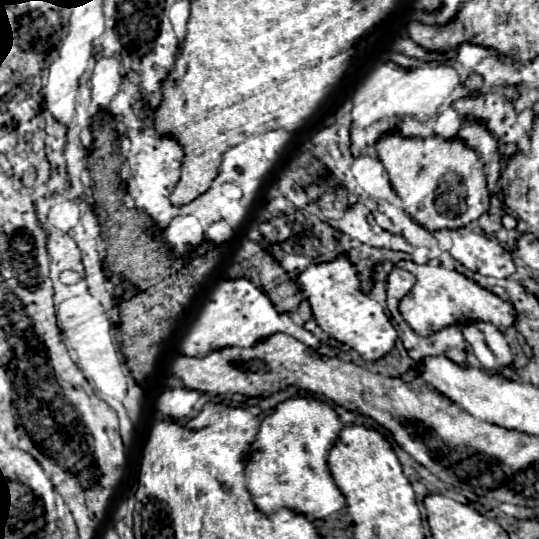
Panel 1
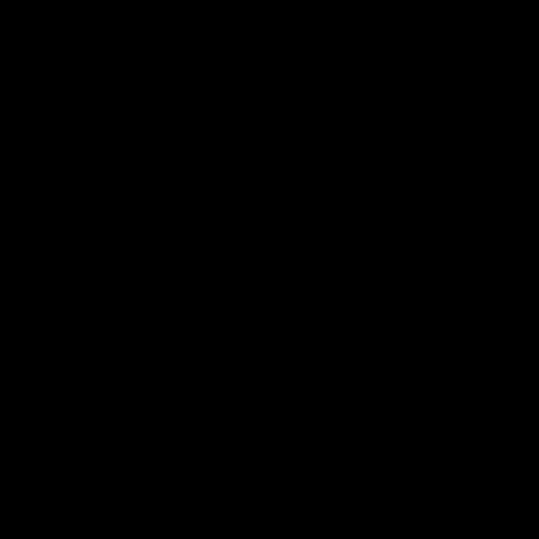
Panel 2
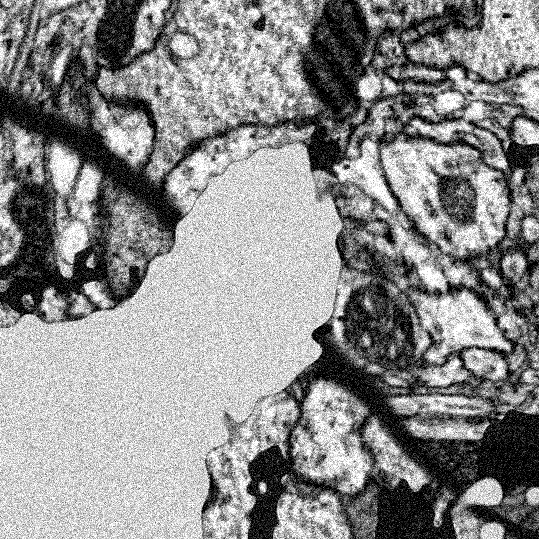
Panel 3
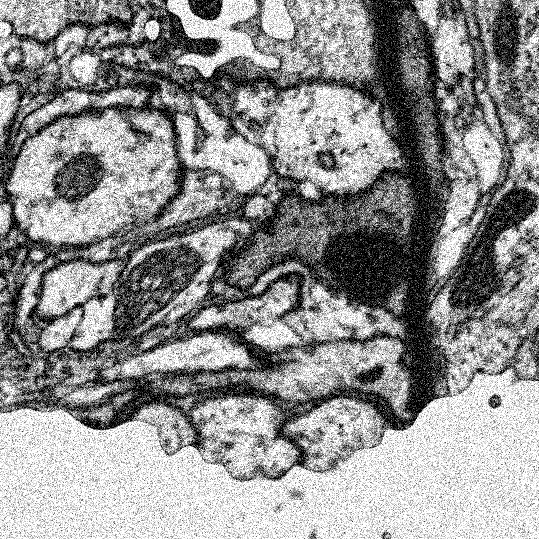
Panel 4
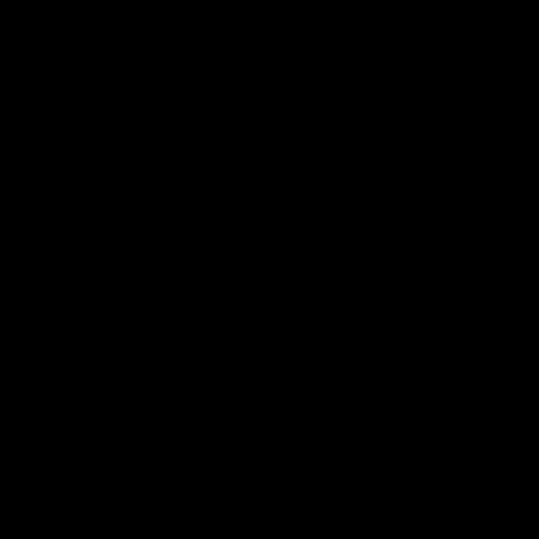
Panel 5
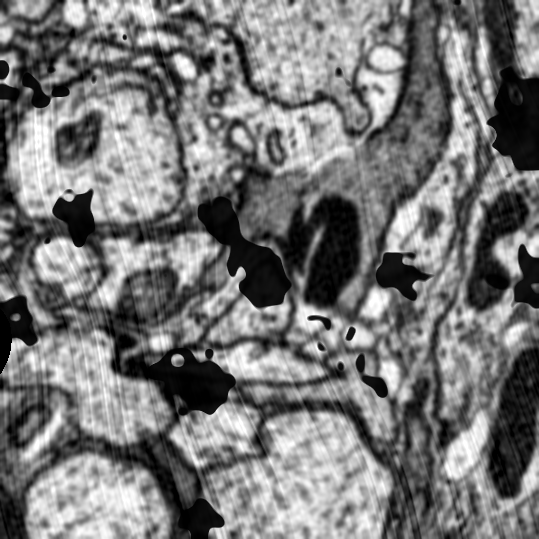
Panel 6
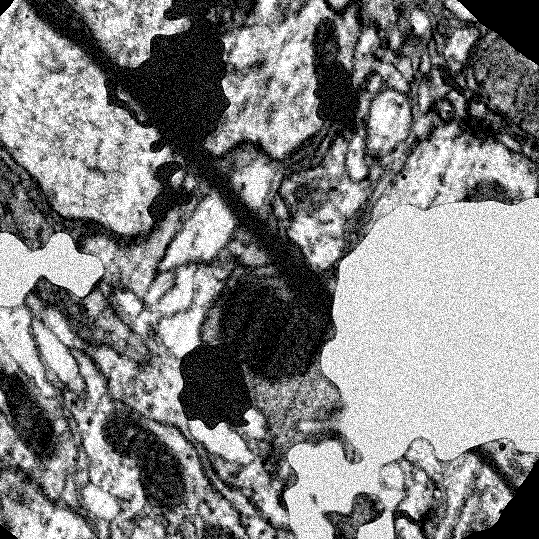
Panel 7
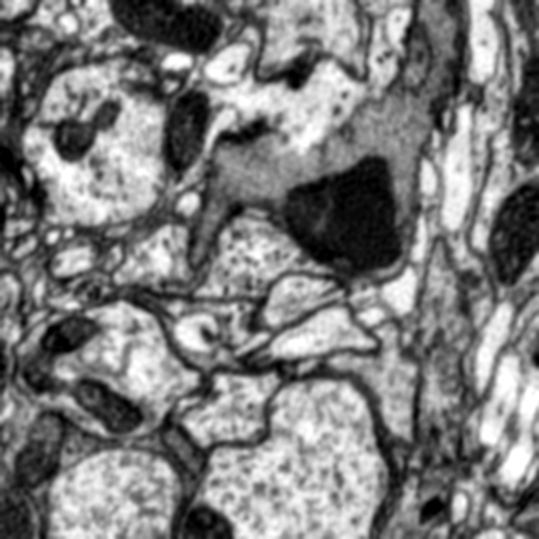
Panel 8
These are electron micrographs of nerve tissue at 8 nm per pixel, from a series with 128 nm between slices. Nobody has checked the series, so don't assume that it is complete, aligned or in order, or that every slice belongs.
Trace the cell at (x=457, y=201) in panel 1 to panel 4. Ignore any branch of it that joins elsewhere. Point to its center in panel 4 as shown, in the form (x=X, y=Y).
(x=86, y=177)

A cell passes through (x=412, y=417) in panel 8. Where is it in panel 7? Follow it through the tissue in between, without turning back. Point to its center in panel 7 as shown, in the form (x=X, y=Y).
(x=132, y=266)

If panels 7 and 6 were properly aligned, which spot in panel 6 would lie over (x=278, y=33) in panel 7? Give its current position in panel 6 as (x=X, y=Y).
(x=65, y=395)

